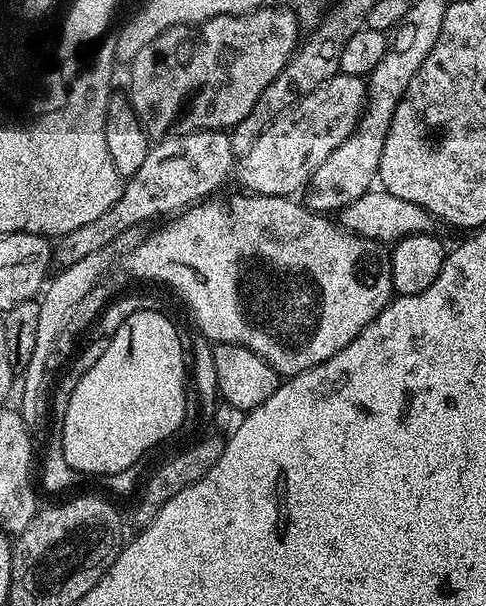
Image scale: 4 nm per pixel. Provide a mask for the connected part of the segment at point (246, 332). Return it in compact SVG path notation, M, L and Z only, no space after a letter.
M238 194L242 195L234 195L231 199L207 198L195 206L187 207L185 211L167 218L165 222L158 225L163 225L163 227L156 228L151 235L147 234L142 242L125 256L125 259L127 258L126 267L138 279L151 279L154 283L163 283L164 286L171 287L190 306L190 311L194 314L199 329L210 338L211 344L244 345L244 349L252 349L252 353L256 353L256 357L260 357L265 363L272 365L272 369L277 371L279 376L299 375L322 364L328 357L340 353L340 349L344 349L344 345L352 342L390 304L390 300L395 298L390 251L381 242L363 239L361 236L347 231L345 227L339 226L333 218L311 211L297 198L284 195Z

